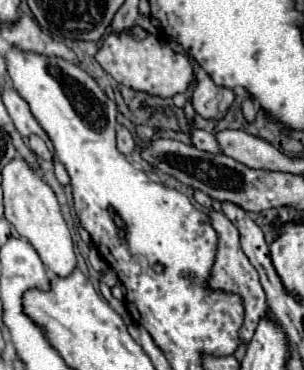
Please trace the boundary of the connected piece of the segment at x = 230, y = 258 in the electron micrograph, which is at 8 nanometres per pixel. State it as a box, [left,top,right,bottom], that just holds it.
[208,212,270,344]

